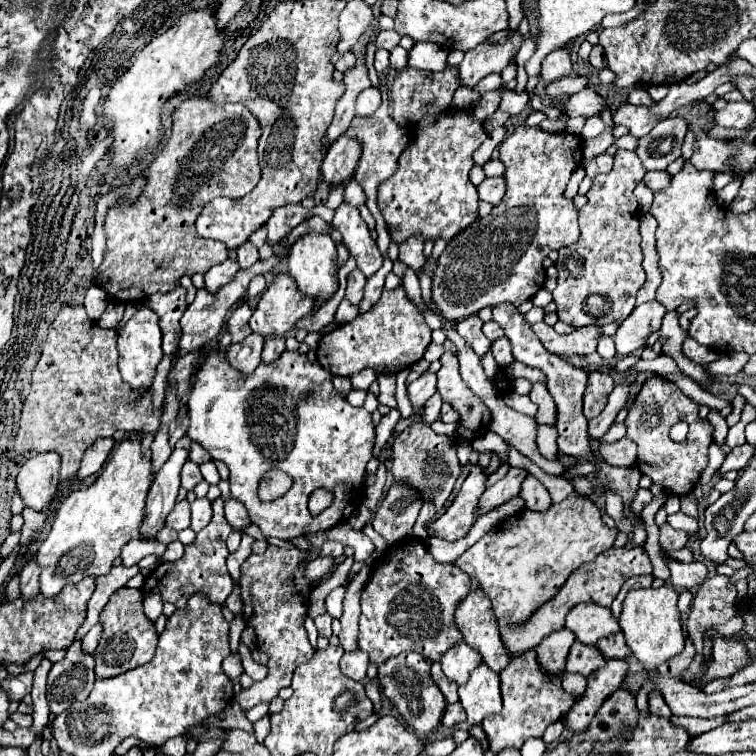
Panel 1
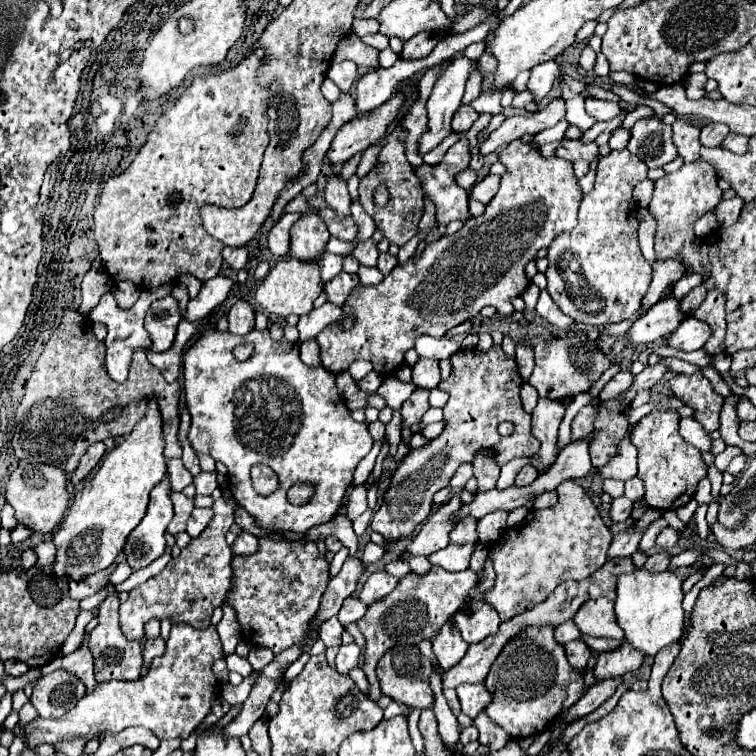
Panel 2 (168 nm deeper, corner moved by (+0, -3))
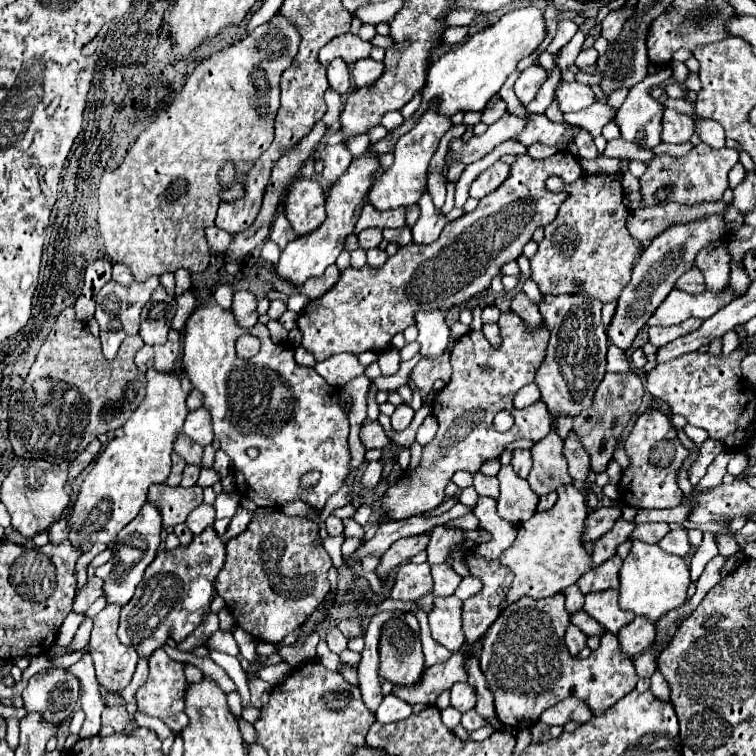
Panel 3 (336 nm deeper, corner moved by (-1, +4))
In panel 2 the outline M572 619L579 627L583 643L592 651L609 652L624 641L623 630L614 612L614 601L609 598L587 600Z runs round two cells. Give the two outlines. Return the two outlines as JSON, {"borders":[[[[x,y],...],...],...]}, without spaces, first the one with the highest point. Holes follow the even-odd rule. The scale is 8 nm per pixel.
{"borders":[[[[600,597],[587,600],[572,618],[581,635],[614,638],[624,641],[624,633],[617,623],[614,601]]],[[[582,635],[582,640],[584,644],[587,644],[589,649],[597,653],[615,650],[615,648],[621,644],[620,640],[614,638],[595,637],[589,635]]]]}

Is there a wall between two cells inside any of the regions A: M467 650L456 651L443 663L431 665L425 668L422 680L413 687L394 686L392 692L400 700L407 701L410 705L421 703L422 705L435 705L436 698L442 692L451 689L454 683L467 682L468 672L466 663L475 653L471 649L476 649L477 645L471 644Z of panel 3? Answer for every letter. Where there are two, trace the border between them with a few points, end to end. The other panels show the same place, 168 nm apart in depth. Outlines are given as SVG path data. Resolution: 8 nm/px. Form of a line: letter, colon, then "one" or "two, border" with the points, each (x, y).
A: one

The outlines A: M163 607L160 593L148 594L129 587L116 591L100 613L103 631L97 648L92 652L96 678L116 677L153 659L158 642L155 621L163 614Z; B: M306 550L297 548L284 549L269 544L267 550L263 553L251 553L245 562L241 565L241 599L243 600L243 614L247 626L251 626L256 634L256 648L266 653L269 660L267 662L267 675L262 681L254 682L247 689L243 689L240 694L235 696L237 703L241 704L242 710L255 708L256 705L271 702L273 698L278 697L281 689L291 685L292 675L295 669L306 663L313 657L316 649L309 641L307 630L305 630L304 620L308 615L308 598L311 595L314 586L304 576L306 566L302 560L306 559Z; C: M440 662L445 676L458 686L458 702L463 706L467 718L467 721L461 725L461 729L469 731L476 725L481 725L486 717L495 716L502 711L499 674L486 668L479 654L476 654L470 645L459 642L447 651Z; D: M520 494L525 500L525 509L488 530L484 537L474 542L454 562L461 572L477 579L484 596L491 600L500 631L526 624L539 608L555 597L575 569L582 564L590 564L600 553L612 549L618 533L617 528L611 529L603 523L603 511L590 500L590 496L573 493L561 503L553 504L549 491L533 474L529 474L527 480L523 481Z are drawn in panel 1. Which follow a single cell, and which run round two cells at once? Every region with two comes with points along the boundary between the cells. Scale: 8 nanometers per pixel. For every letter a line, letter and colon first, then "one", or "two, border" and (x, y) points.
A: two, border (145, 593), (142, 598), (142, 611), (154, 623)
B: one
C: two, border (482, 664), (469, 674), (464, 684), (458, 686)
D: two, border (553, 504), (546, 511), (525, 508)

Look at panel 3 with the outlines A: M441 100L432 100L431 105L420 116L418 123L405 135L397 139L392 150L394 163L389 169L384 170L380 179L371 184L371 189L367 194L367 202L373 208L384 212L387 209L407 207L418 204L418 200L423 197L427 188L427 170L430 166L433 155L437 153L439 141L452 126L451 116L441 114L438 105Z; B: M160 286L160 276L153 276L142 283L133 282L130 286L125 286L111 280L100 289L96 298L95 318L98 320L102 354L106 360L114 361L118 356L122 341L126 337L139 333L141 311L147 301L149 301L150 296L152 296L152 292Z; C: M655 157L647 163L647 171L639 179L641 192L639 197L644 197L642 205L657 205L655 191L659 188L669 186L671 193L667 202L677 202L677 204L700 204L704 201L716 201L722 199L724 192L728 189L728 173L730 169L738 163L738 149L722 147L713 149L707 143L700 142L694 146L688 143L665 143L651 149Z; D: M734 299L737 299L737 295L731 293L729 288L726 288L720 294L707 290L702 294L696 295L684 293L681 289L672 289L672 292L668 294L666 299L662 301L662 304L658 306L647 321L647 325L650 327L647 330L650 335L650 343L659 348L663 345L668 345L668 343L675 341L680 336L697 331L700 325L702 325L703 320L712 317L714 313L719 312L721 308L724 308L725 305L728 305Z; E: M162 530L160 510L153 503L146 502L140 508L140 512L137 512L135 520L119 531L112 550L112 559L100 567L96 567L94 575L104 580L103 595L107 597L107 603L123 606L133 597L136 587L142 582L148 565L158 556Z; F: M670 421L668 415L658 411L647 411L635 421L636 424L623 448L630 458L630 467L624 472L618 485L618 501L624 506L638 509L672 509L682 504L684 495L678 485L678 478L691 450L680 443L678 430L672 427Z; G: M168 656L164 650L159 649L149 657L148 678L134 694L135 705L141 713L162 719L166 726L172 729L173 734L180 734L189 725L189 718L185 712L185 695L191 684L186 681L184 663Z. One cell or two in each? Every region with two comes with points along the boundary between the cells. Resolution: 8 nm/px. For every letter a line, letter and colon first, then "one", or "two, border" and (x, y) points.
A: one
B: one
C: two, border (695, 146), (682, 156), (671, 156), (667, 153), (655, 155)
D: two, border (703, 319), (690, 317), (676, 324), (650, 327)
E: one
F: one
G: one

